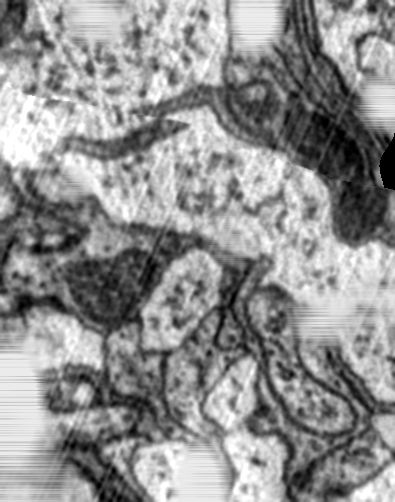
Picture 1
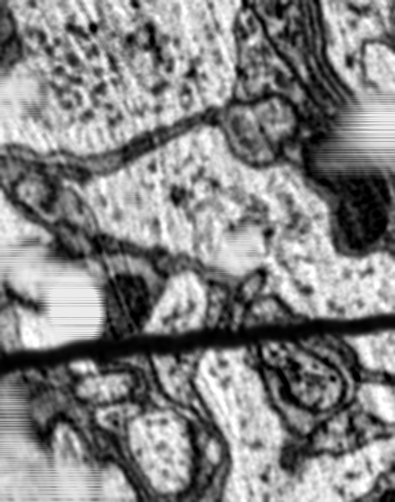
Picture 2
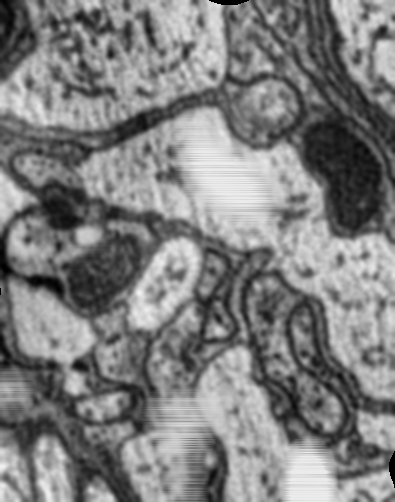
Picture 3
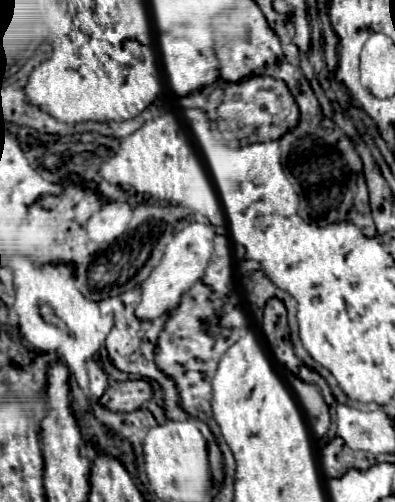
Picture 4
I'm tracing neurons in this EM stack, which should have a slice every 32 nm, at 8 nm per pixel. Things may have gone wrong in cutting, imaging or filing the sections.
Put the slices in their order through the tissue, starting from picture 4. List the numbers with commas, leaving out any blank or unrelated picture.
4, 3, 2, 1

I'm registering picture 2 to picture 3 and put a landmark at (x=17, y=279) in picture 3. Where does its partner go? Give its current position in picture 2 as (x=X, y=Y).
(x=22, y=300)

